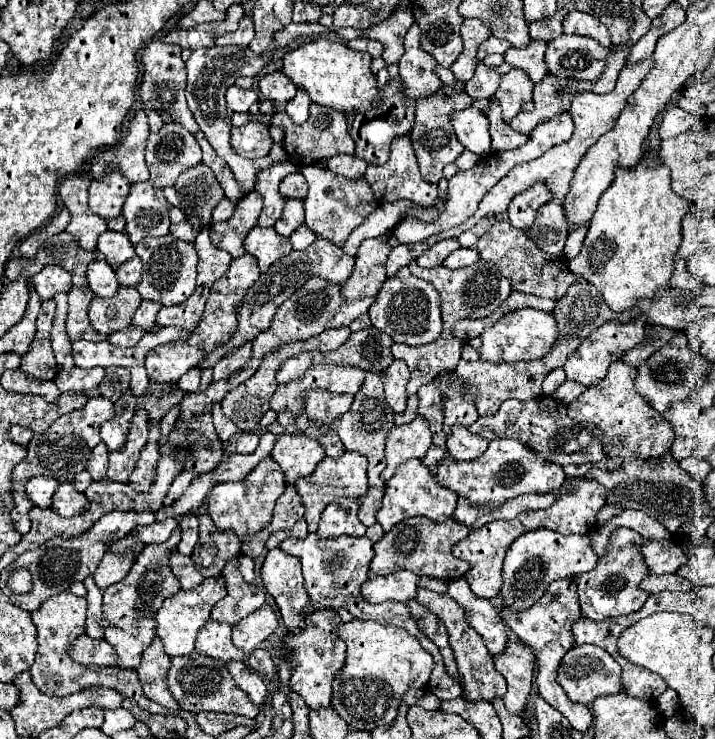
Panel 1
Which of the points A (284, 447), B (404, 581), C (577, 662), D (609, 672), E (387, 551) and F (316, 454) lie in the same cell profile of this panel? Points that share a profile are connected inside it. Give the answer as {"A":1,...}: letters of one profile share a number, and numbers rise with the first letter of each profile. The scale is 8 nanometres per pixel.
{"A":1,"B":2,"C":3,"D":3,"E":4,"F":1}

